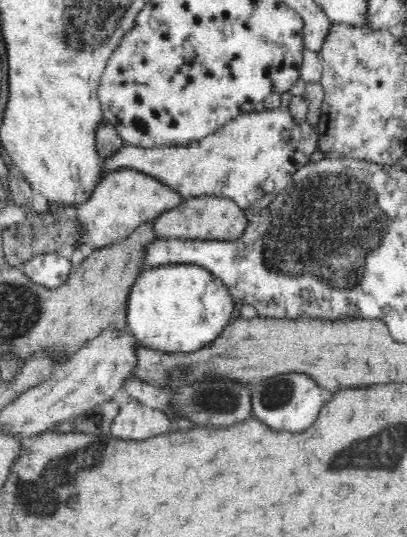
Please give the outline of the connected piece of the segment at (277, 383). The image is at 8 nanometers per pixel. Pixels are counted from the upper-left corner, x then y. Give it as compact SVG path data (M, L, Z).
M287 373L264 378L251 386L252 417L277 430L301 432L316 421L324 405L322 388L306 374Z

